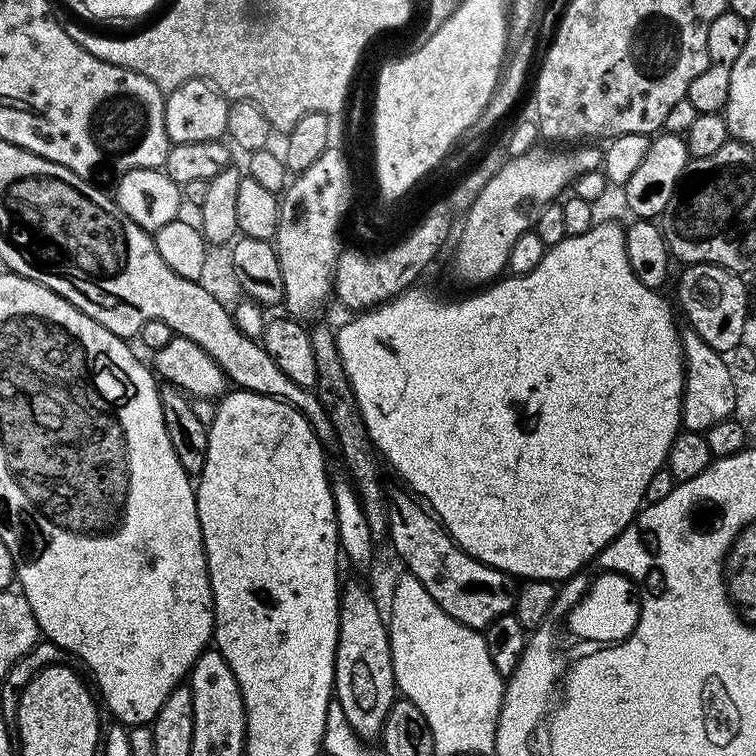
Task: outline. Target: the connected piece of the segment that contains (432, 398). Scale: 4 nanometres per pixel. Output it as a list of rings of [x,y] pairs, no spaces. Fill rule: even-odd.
[[[616,222],[609,224],[593,223],[592,228],[586,230],[586,234],[565,236],[562,242],[551,245],[545,251],[542,262],[538,262],[538,266],[534,270],[530,270],[530,274],[525,276],[509,275],[508,280],[504,279],[497,279],[495,282],[473,291],[476,292],[473,296],[464,296],[461,300],[439,300],[434,293],[427,292],[426,289],[420,288],[421,286],[410,287],[401,296],[395,296],[393,300],[387,300],[385,304],[380,304],[376,308],[369,308],[353,315],[351,317],[353,320],[349,324],[344,324],[341,328],[338,328],[336,345],[338,346],[338,354],[342,358],[346,378],[350,382],[353,394],[356,396],[356,405],[360,411],[360,417],[366,426],[368,436],[372,440],[372,447],[383,457],[386,464],[386,459],[388,459],[389,466],[405,480],[403,483],[431,509],[436,519],[448,531],[448,535],[456,541],[456,545],[478,562],[489,564],[491,568],[507,572],[513,578],[563,582],[571,576],[583,573],[585,571],[584,567],[587,564],[591,565],[598,553],[610,542],[614,542],[614,538],[618,538],[618,534],[622,534],[622,530],[626,530],[626,526],[630,526],[630,522],[635,520],[637,512],[645,503],[644,495],[646,494],[646,485],[650,483],[650,478],[654,478],[654,474],[658,474],[658,470],[665,467],[670,446],[674,442],[677,432],[681,431],[682,428],[680,415],[682,414],[682,394],[684,393],[684,351],[680,345],[681,329],[676,328],[676,320],[672,317],[673,305],[671,303],[668,305],[663,300],[663,295],[660,292],[650,290],[650,286],[642,286],[642,282],[638,282],[638,278],[634,278],[634,270],[630,270],[630,258],[626,258],[624,228]],[[360,336],[372,336],[373,344],[369,346],[368,353],[365,356],[360,353]]]

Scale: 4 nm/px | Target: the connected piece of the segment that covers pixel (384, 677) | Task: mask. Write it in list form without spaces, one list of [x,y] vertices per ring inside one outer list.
[[[352,580],[341,587],[338,622],[334,698],[342,704],[343,713],[354,734],[364,742],[372,742],[381,735],[387,712],[398,699],[398,689],[386,617],[380,613],[378,606],[374,606],[372,591],[367,583],[360,581],[359,584]]]

